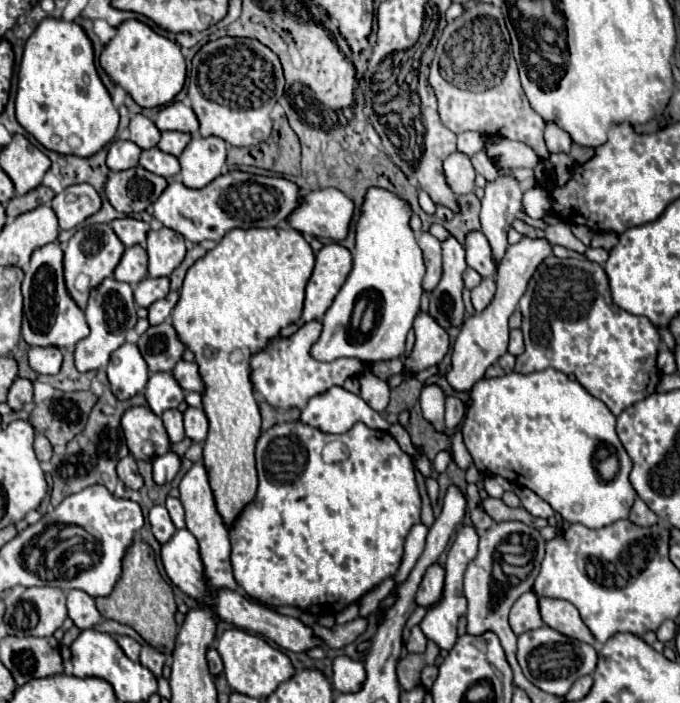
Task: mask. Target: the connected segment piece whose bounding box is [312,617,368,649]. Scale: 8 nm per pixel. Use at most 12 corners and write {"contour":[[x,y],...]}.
{"contour":[[356,617],[332,629],[312,625],[326,647],[342,649],[366,631],[368,619]]}

